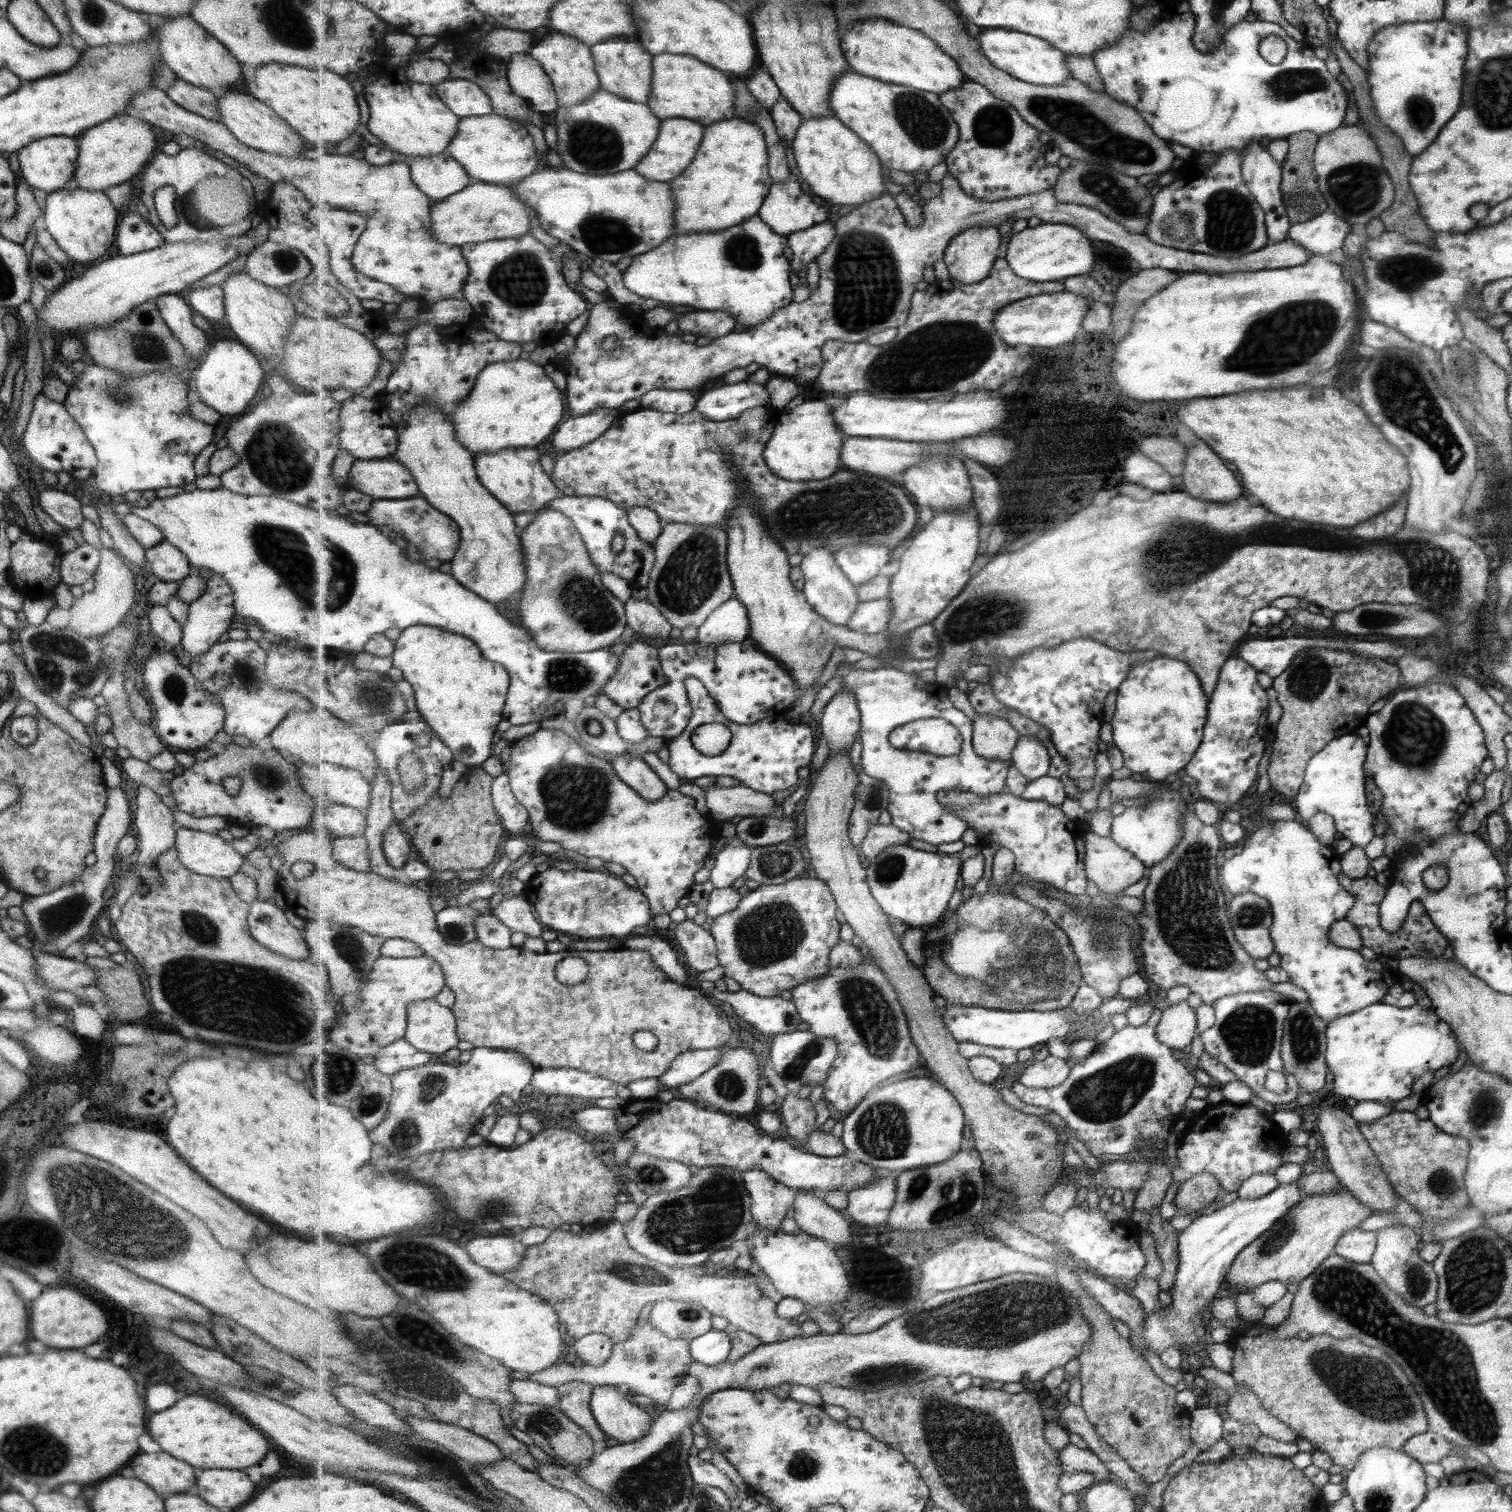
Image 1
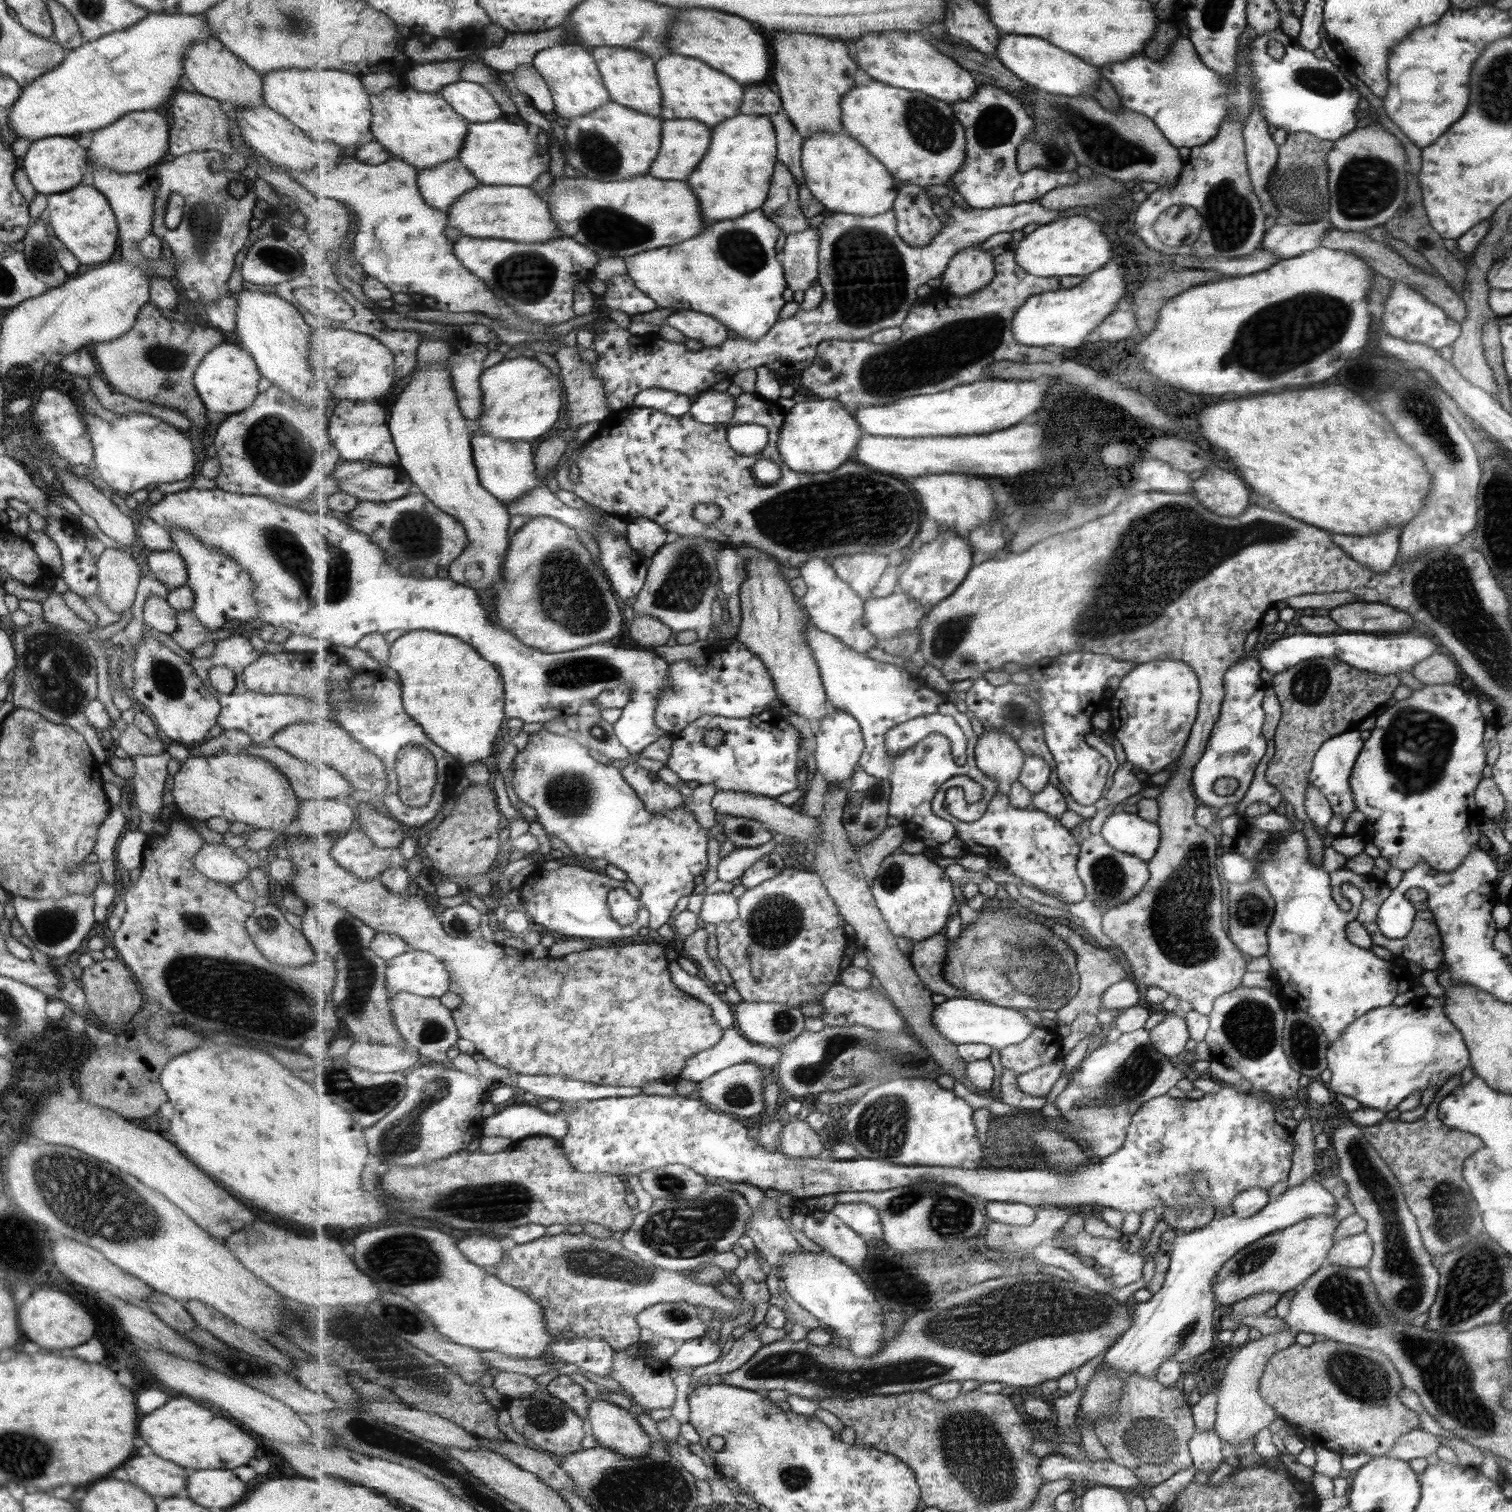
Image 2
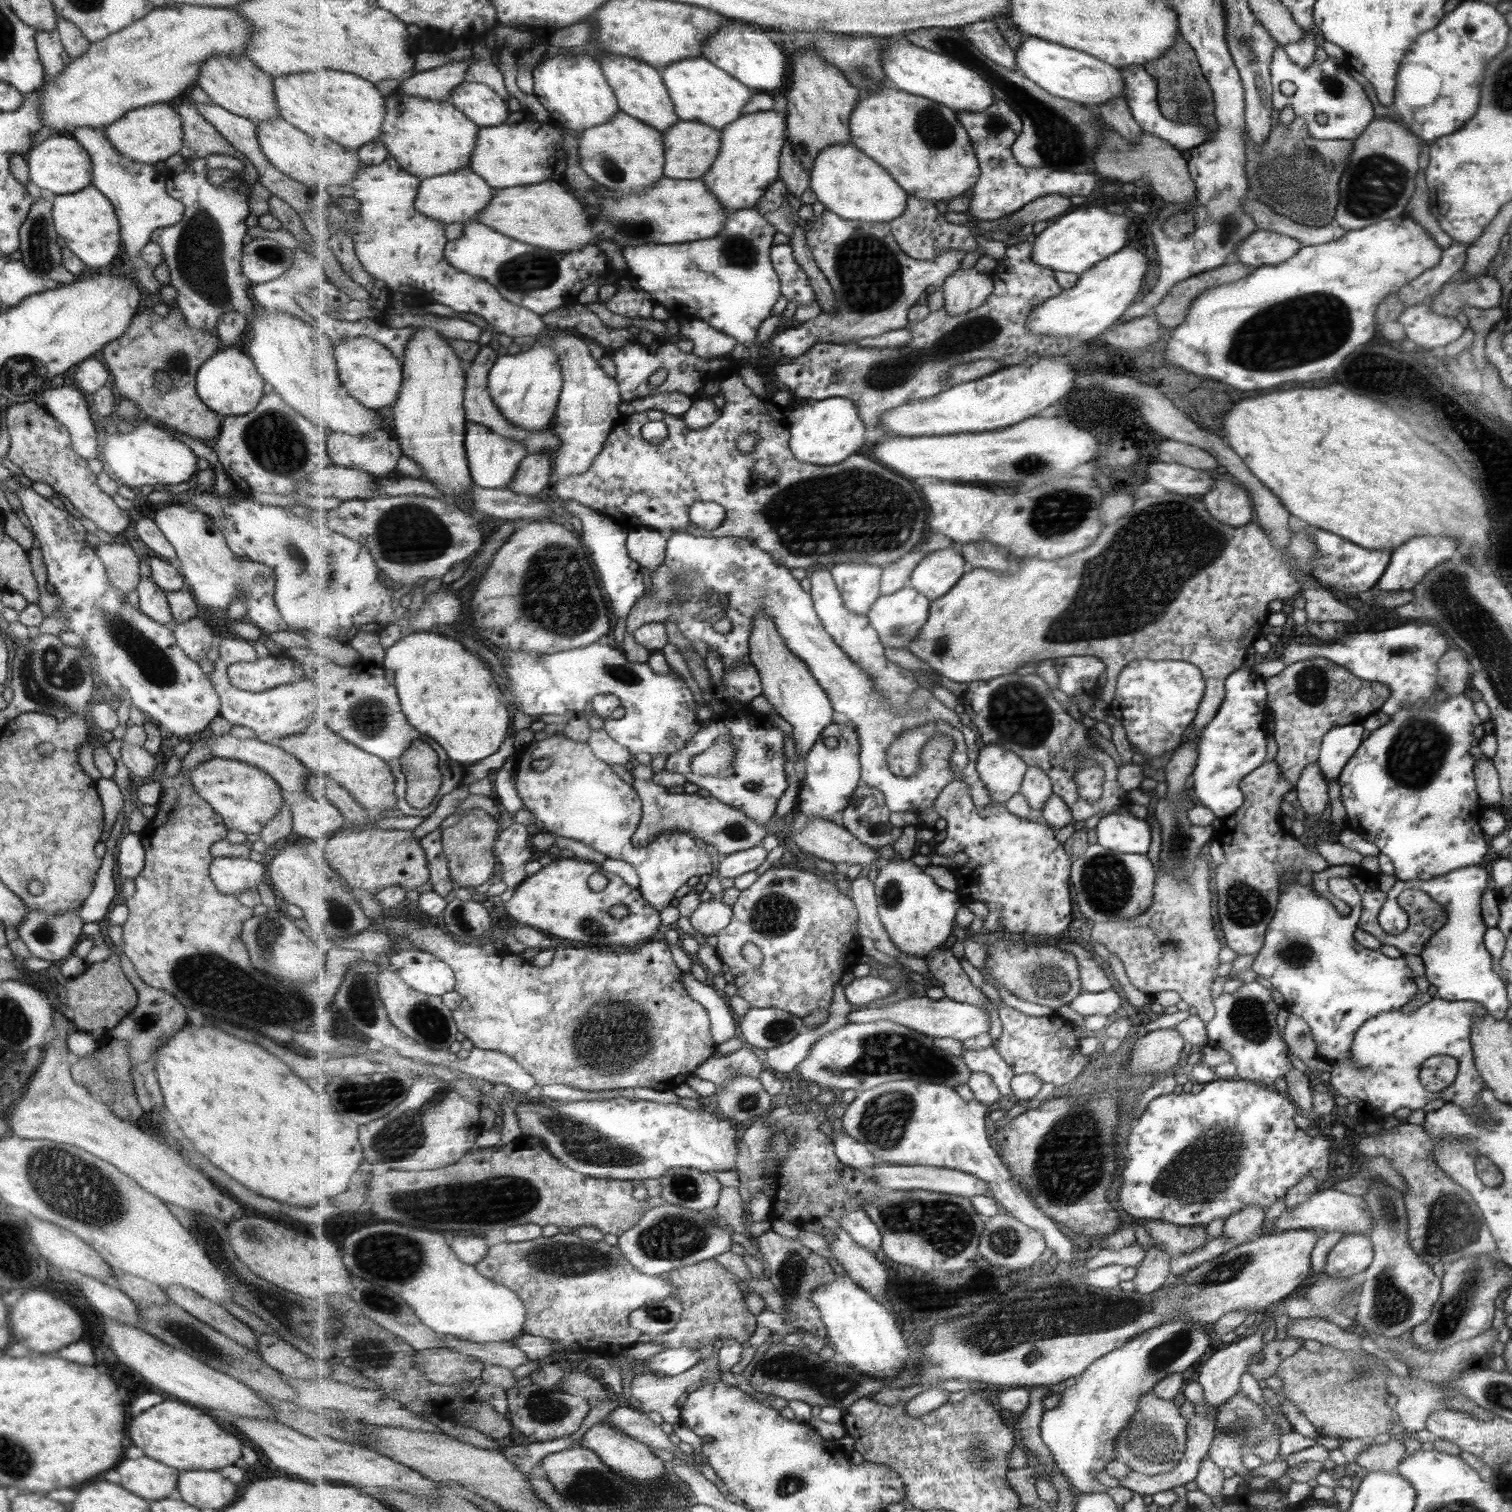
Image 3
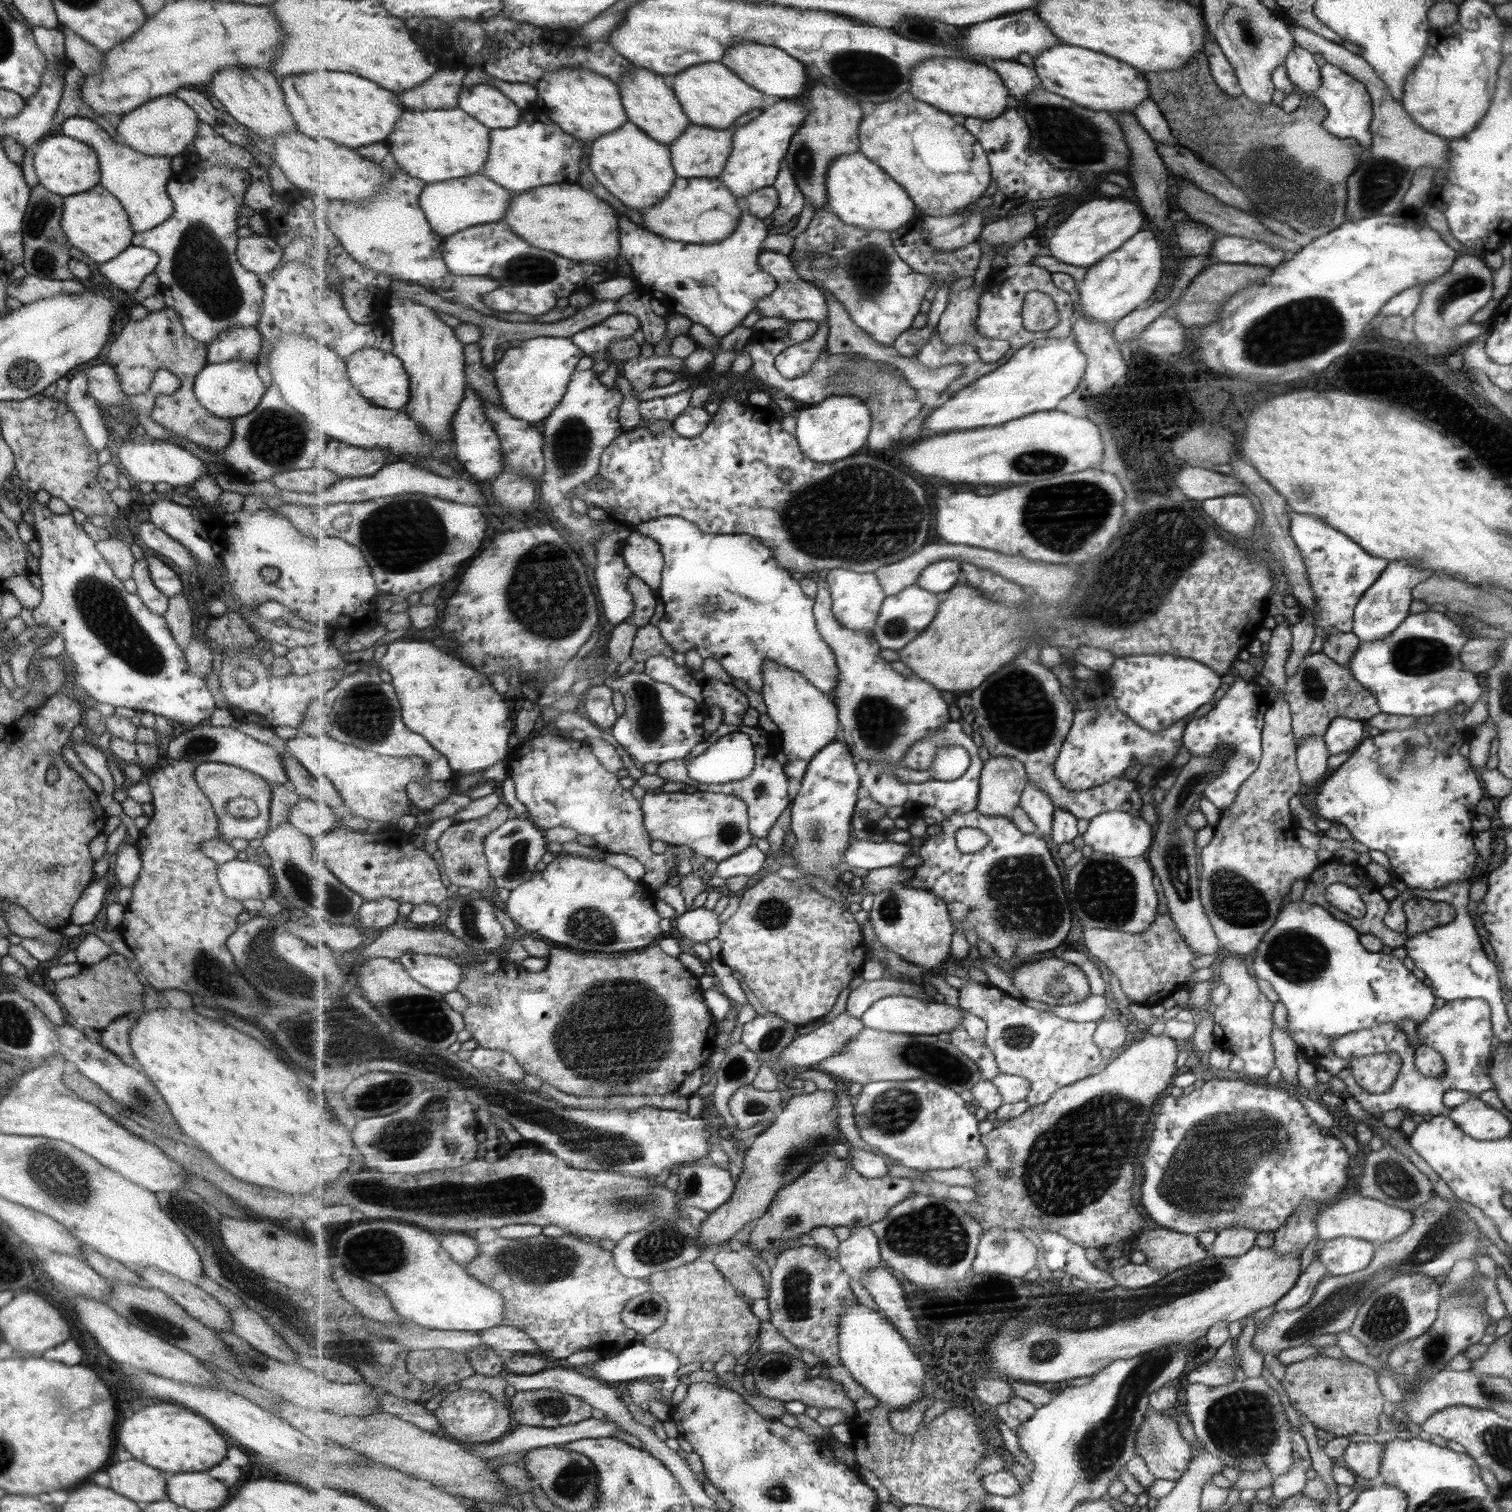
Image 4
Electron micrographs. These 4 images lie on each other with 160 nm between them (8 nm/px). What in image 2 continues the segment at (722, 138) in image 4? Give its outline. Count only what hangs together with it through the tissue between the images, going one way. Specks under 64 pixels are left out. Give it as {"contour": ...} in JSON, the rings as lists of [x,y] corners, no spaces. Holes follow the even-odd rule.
{"contour":[[[665,119],[662,126],[662,150],[651,167],[650,175],[663,180],[687,181],[710,152],[713,128],[691,119]]]}

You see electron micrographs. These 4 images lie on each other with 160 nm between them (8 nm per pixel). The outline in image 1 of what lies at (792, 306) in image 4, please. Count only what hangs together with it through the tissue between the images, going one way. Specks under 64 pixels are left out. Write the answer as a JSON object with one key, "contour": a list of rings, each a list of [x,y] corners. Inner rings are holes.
{"contour":[[[827,222],[791,234],[788,237],[789,247],[794,252],[791,269],[795,273],[799,268],[808,270],[811,263],[818,261],[829,244],[834,242],[835,234],[837,234],[835,224]]]}

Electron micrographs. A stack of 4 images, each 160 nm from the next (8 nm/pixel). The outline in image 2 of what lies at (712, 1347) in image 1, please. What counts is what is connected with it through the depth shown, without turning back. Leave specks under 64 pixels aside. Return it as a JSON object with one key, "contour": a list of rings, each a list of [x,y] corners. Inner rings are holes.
{"contour":[[[705,1336],[679,1343],[676,1352],[667,1360],[667,1364],[675,1370],[697,1368],[715,1362],[719,1354],[721,1354],[719,1344],[711,1342],[708,1336]]]}

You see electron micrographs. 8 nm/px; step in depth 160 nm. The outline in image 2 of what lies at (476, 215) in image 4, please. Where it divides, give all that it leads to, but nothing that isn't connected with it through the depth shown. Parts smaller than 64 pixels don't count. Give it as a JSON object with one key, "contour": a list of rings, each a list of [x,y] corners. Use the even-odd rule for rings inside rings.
{"contour":[[[460,158],[421,170],[418,181],[425,202],[446,213],[464,194],[482,184]]]}

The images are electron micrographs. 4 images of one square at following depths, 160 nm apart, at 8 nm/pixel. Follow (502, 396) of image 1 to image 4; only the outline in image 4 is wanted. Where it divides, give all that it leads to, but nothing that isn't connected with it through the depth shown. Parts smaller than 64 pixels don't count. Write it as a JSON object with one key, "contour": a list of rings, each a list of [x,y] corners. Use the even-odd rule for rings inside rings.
{"contour":[[[544,337],[522,341],[518,347],[510,347],[502,361],[492,367],[496,385],[503,396],[506,411],[515,418],[527,422],[541,422],[551,416],[567,394],[573,373],[584,350],[572,338]]]}

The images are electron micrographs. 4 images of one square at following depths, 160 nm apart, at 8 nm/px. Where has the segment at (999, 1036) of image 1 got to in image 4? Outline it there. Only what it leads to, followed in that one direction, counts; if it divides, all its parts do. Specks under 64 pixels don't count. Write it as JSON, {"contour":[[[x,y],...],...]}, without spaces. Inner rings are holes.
{"contour":[[[901,995],[880,998],[863,1015],[862,1021],[867,1028],[875,1030],[933,1036],[941,1032],[951,1032],[957,1025],[964,1024],[964,1012],[961,1008],[955,1008],[946,1002],[937,1003],[933,1000]]]}

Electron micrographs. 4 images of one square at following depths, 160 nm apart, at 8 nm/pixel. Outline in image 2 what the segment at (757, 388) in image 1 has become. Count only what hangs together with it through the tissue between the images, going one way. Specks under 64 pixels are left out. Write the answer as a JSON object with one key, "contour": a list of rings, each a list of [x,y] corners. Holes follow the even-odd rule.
{"contour":[[[709,390],[698,395],[690,413],[697,422],[708,425],[729,424],[737,411],[737,398],[726,392]]]}

